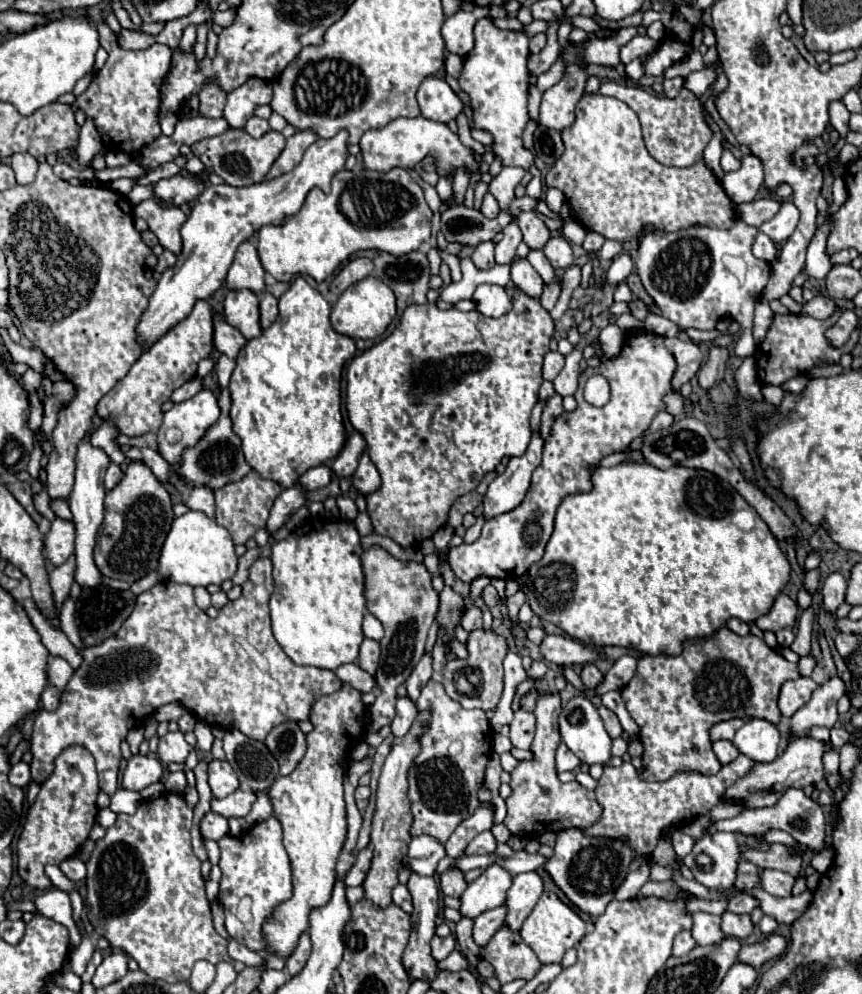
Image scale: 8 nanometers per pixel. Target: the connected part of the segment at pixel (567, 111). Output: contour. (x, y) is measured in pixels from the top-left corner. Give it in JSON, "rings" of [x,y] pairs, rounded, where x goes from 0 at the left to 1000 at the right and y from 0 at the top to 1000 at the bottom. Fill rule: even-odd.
{"rings":[[[661,45],[654,53],[650,53],[654,61],[659,63],[657,75],[652,77],[650,84],[638,88],[629,96],[626,104],[626,118],[624,124],[638,130],[657,130],[666,126],[666,110],[673,98],[677,96],[677,86],[680,86],[680,75],[677,75],[677,65],[673,65],[668,49]]]}

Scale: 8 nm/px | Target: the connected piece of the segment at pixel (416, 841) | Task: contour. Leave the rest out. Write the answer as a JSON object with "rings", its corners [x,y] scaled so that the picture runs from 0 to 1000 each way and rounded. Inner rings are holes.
{"rings":[[[480,842],[473,852],[473,874],[485,880],[503,880],[506,870],[515,860],[515,850],[503,846],[503,842]]]}

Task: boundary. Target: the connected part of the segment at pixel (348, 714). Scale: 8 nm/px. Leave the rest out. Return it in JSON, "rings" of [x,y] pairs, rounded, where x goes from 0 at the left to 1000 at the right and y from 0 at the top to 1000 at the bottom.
{"rings":[[[399,687],[397,695],[371,701],[364,707],[360,725],[364,727],[364,735],[355,739],[355,745],[357,745],[355,762],[343,770],[343,774],[336,780],[332,780],[332,782],[325,780],[313,794],[313,806],[318,812],[316,820],[327,828],[329,852],[332,852],[332,856],[336,860],[336,868],[339,868],[341,900],[334,906],[325,908],[318,914],[318,919],[309,925],[309,929],[304,931],[304,943],[309,947],[309,959],[318,959],[327,965],[332,965],[341,957],[348,939],[353,939],[357,935],[360,916],[367,912],[374,912],[383,906],[383,898],[390,888],[390,864],[392,864],[399,844],[401,844],[401,814],[399,814],[397,784],[399,784],[399,774],[404,770],[404,758],[411,754],[413,747],[418,747],[418,741],[422,741],[425,711],[418,705],[418,697]]]}

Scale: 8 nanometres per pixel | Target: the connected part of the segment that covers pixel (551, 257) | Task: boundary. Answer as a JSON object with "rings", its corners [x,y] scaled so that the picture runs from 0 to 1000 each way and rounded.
{"rings":[[[640,238],[636,240],[636,244],[631,246],[631,257],[636,259],[636,263],[640,265],[643,271],[659,271],[664,267],[664,248],[654,238]]]}

